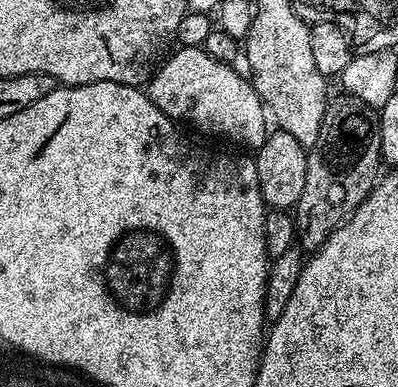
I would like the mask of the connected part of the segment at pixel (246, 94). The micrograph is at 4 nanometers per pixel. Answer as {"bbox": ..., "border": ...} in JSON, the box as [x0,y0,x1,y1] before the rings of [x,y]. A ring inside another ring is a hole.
{"bbox":[147,46,267,148],"border":[[[178,46],[176,50],[174,55],[172,52],[161,66],[154,70],[153,77],[147,84],[150,101],[159,105],[159,109],[167,113],[170,119],[182,124],[190,123],[209,135],[230,139],[241,146],[238,148],[262,147],[267,134],[267,112],[252,82],[242,72],[241,76],[236,71],[236,66],[215,61],[202,48]]]}

